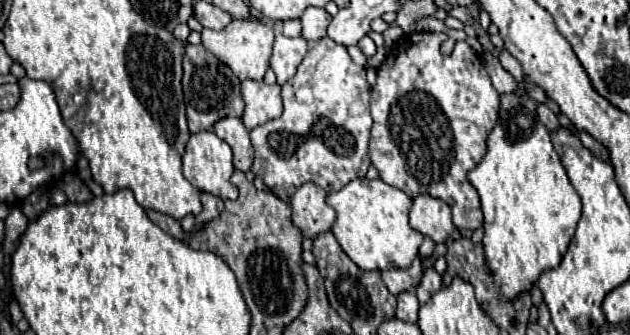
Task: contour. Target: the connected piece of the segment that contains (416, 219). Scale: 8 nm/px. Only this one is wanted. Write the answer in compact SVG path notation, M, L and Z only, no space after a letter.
M431 196L413 198L409 222L413 230L421 232L423 236L429 236L435 244L447 242L457 230L451 222L451 208L443 200Z

